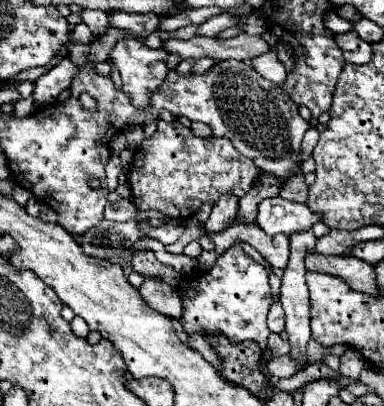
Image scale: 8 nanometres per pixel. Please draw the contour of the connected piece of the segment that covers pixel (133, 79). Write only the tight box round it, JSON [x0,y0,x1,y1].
[109,37,169,109]

